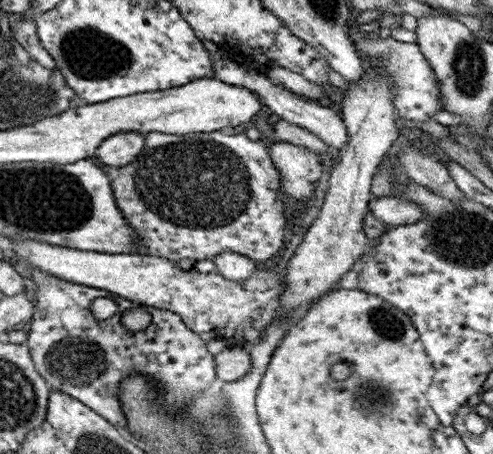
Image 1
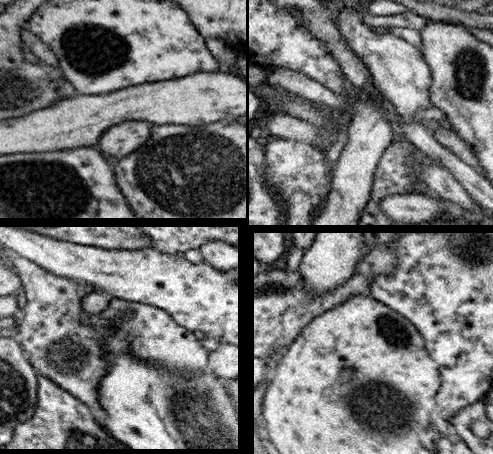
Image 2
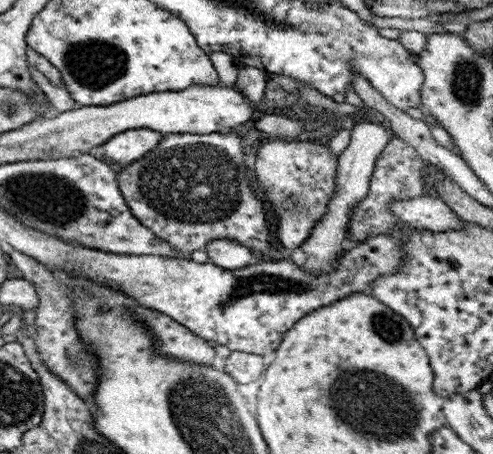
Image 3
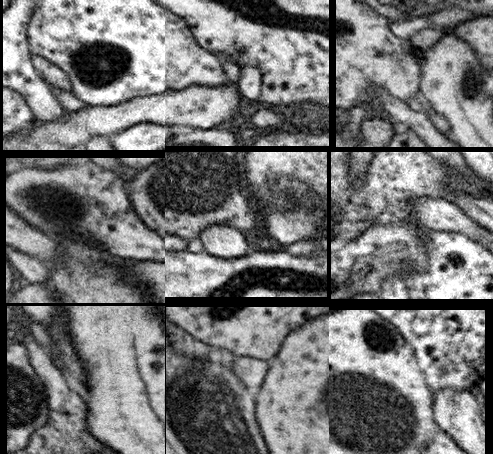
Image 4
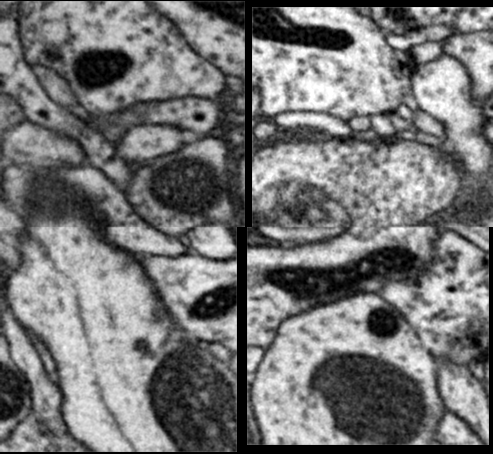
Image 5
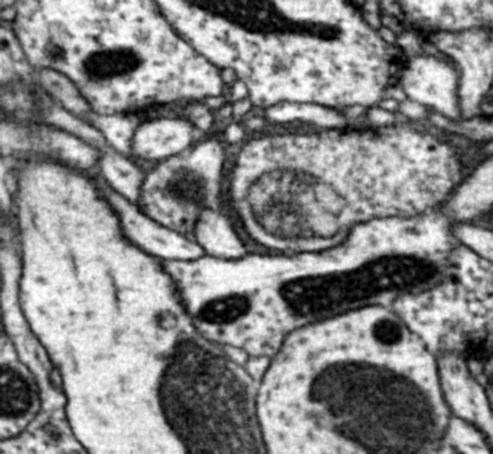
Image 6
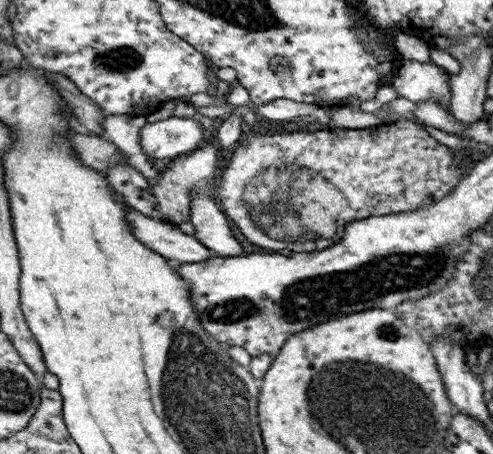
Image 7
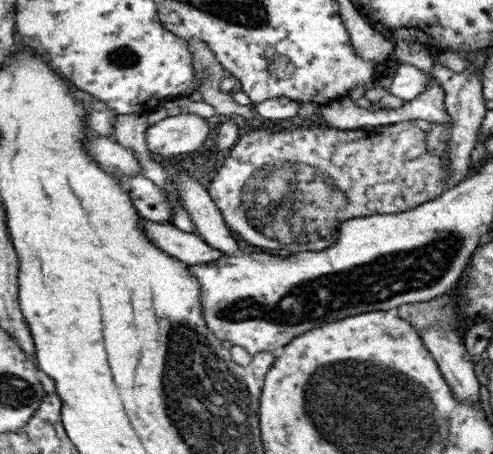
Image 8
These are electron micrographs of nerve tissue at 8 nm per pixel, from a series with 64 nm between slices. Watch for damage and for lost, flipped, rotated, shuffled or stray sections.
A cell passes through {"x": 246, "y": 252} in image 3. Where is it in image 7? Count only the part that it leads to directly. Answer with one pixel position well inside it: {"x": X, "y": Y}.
{"x": 212, "y": 228}

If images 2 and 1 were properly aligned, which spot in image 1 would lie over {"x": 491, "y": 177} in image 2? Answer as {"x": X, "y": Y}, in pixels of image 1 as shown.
{"x": 489, "y": 179}

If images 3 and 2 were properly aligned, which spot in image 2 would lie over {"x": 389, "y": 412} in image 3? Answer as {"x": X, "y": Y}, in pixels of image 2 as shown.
{"x": 396, "y": 418}

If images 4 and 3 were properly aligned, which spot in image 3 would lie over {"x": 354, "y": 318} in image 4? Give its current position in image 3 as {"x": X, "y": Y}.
{"x": 363, "y": 311}

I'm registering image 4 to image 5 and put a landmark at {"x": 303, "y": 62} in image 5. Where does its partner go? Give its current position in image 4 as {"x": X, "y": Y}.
{"x": 298, "y": 50}

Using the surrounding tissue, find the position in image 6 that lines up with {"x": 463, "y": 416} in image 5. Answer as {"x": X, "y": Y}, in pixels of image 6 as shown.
{"x": 467, "y": 426}

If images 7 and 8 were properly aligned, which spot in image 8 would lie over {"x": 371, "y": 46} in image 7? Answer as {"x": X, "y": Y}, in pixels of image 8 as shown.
{"x": 371, "y": 46}

